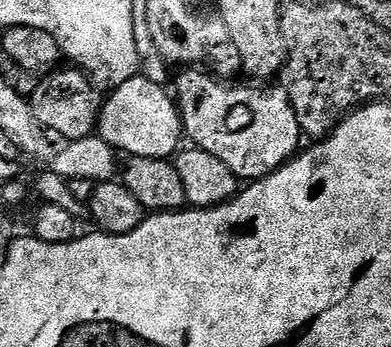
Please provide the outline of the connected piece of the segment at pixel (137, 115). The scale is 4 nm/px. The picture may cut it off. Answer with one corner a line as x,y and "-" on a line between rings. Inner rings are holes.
138,74
112,91
102,103
97,134
113,149
129,156
170,159
183,142
184,126
174,97
165,86

